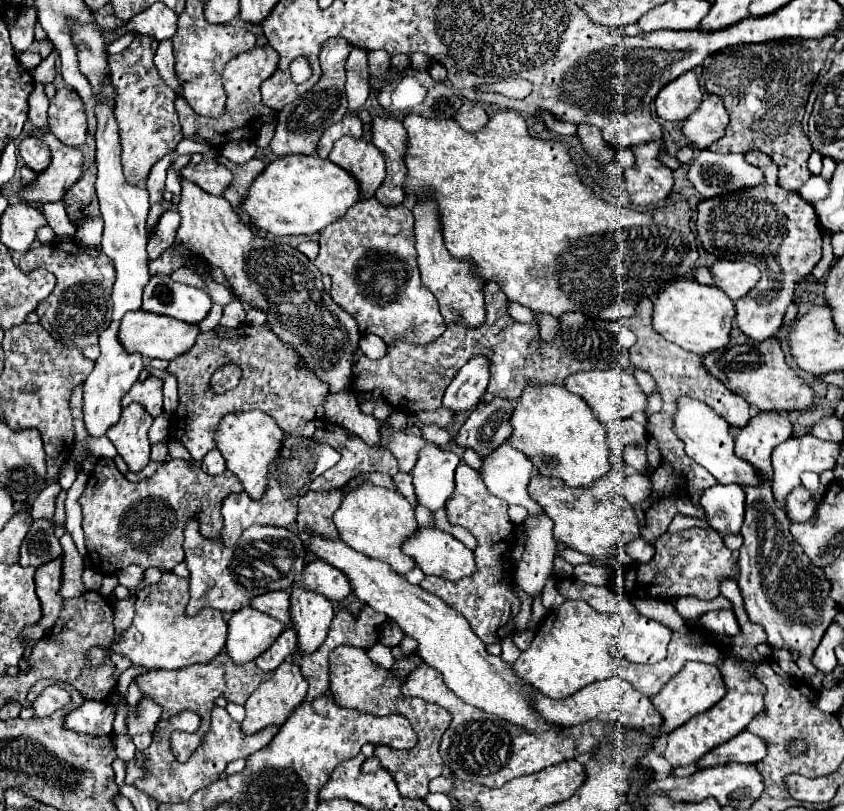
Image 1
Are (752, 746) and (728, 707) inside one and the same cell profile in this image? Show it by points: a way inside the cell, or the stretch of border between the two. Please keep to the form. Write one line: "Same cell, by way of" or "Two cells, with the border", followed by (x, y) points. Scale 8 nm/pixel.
Two cells, with the border (699, 764), (706, 753), (723, 745), (746, 728)

